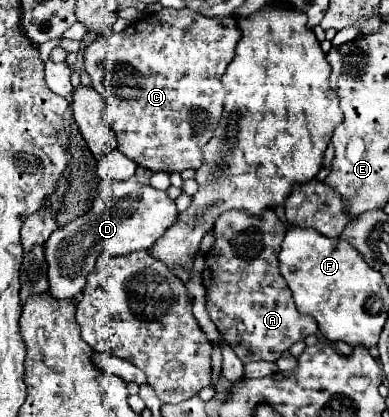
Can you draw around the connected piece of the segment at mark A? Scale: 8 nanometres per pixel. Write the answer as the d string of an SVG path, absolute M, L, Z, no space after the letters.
M269 208L255 218L241 210L229 210L217 218L213 230L215 246L207 252L203 270L207 312L239 360L243 364L257 360L275 362L295 342L317 334L317 322L297 312L279 272L277 256L287 226L277 218L275 210Z

